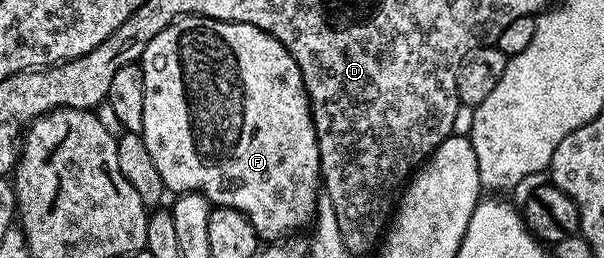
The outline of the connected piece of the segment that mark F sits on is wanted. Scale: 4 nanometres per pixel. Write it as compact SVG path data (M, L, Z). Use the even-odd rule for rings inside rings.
M183 16L180 20L165 26L165 30L161 30L161 34L157 34L157 38L153 38L149 46L145 46L141 67L145 82L145 122L141 135L149 155L157 165L157 171L161 174L163 187L168 193L199 192L205 199L211 201L214 207L232 208L245 214L245 218L249 218L253 230L263 242L282 240L284 236L296 230L303 230L306 224L308 227L314 221L317 205L320 203L318 200L321 200L321 177L311 103L297 62L293 62L289 50L285 50L285 46L281 46L277 38L265 34L257 26L210 20L204 16Z

